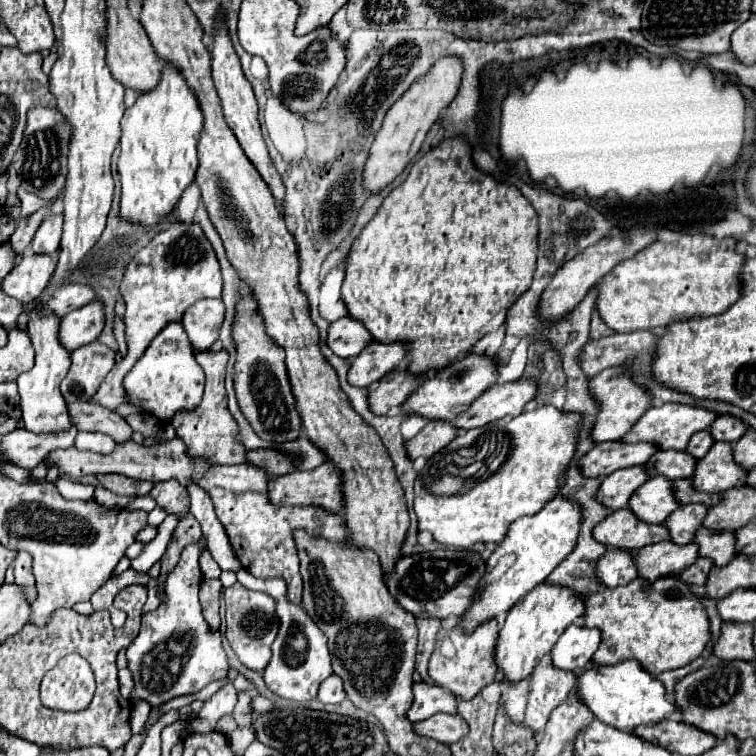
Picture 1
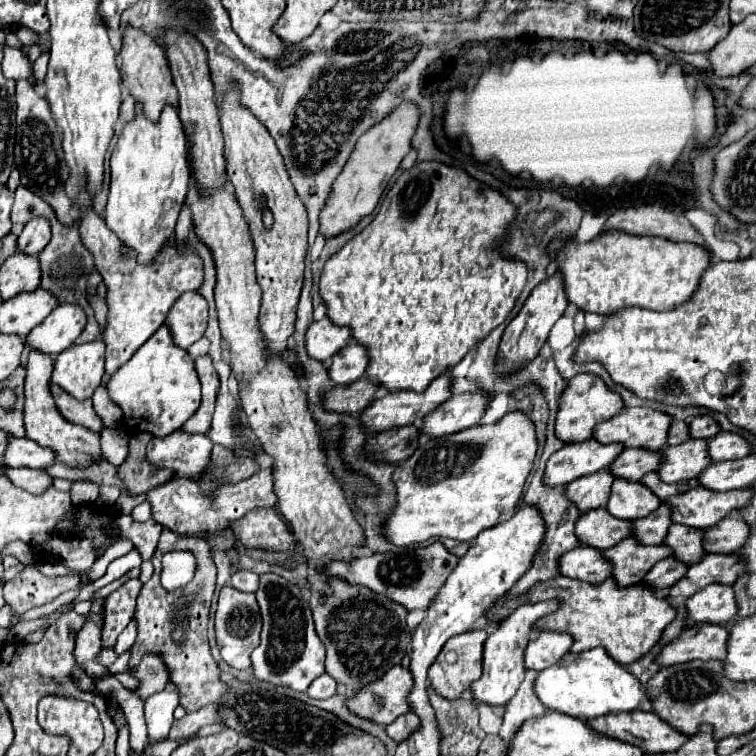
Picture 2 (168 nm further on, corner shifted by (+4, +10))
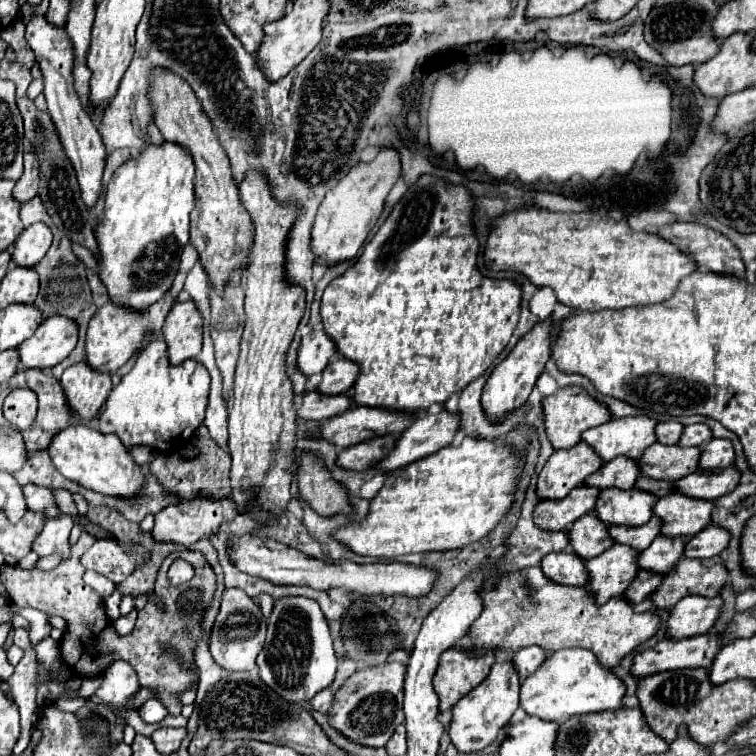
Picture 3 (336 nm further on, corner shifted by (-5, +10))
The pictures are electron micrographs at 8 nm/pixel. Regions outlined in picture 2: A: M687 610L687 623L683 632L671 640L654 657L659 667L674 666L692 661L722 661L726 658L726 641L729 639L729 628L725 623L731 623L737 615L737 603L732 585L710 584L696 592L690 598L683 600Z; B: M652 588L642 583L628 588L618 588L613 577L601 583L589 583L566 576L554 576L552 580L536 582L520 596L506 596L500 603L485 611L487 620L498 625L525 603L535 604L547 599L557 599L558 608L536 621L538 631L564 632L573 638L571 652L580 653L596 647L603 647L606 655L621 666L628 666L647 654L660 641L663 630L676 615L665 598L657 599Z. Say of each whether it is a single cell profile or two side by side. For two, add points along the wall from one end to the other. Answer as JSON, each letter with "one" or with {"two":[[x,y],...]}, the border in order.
{"A":{"two":[[688,625],[705,622],[723,625]]},"B":"one"}

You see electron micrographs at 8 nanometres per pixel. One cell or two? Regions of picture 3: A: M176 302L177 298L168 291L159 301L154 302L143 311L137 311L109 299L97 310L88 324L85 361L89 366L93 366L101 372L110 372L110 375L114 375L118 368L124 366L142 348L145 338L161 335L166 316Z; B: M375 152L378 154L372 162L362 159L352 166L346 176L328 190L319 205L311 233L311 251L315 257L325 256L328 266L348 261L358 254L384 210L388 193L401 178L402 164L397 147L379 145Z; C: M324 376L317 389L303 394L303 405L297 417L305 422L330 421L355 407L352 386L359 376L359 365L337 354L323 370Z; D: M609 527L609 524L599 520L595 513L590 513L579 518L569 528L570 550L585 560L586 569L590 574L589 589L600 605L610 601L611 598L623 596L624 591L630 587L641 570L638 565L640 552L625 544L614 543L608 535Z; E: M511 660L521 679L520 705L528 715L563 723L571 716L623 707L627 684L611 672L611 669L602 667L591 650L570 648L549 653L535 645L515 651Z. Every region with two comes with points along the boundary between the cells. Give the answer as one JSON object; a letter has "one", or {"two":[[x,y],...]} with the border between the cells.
{"A":"one","B":"one","C":{"two":[[316,389],[323,394],[330,395],[351,392]]},"D":{"two":[[614,544],[598,555],[585,560]]},"E":{"two":[[549,653],[534,671],[521,681]]}}

